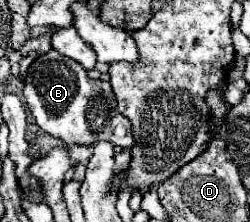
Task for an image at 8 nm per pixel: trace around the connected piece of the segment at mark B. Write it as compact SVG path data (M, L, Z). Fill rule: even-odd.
M55 51L39 55L25 73L23 95L37 125L49 135L59 137L63 143L83 145L105 139L123 149L135 145L131 123L115 109L111 85L101 79L91 79L87 71L69 57Z

